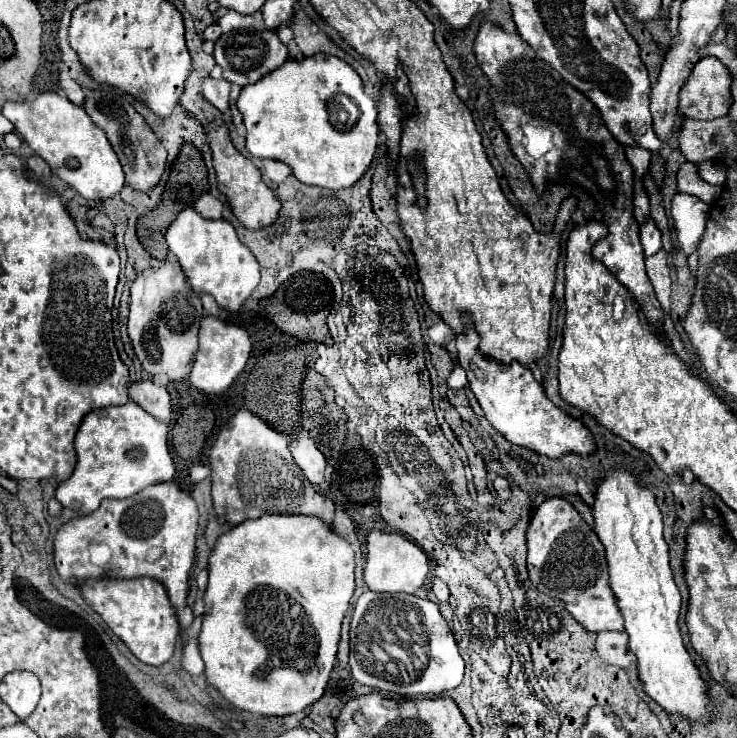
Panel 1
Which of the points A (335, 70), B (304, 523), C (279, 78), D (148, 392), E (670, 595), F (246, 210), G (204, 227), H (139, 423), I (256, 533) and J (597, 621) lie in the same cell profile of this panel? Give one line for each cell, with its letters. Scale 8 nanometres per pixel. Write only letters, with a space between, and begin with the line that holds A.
A C
B I
D
E
F
G
H
J

